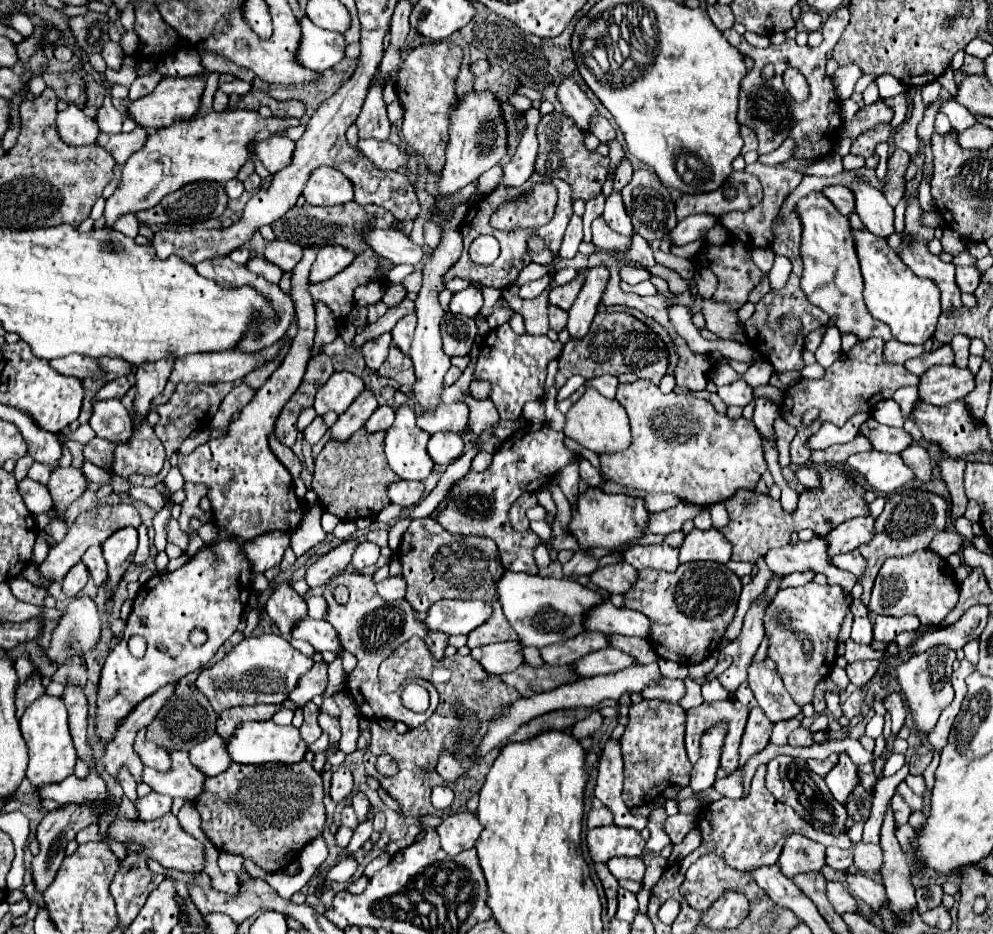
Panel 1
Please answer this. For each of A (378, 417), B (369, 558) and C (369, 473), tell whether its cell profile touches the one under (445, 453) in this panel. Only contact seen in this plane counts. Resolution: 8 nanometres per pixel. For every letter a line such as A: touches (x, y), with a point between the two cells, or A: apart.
A: apart
B: apart
C: apart

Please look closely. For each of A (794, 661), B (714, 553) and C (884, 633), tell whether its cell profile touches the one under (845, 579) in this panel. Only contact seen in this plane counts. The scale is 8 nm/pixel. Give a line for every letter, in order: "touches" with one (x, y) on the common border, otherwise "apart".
A: touches (840, 587)
B: apart
C: apart

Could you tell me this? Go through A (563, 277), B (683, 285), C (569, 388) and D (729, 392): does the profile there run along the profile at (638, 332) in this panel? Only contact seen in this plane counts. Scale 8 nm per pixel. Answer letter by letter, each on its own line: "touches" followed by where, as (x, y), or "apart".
A: apart
B: apart
C: touches (571, 376)
D: apart

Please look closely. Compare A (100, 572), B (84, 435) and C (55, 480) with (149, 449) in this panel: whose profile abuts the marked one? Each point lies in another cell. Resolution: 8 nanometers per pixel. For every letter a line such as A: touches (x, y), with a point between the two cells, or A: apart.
A: apart
B: apart
C: apart

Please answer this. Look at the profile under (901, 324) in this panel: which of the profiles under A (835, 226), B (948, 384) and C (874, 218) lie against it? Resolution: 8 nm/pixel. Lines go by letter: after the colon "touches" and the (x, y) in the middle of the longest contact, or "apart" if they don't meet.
A: touches (863, 286)
B: apart
C: touches (875, 233)

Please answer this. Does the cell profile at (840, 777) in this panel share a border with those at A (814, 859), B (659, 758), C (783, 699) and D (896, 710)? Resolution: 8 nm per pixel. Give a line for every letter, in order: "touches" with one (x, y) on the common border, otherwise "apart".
A: apart
B: apart
C: apart
D: apart

